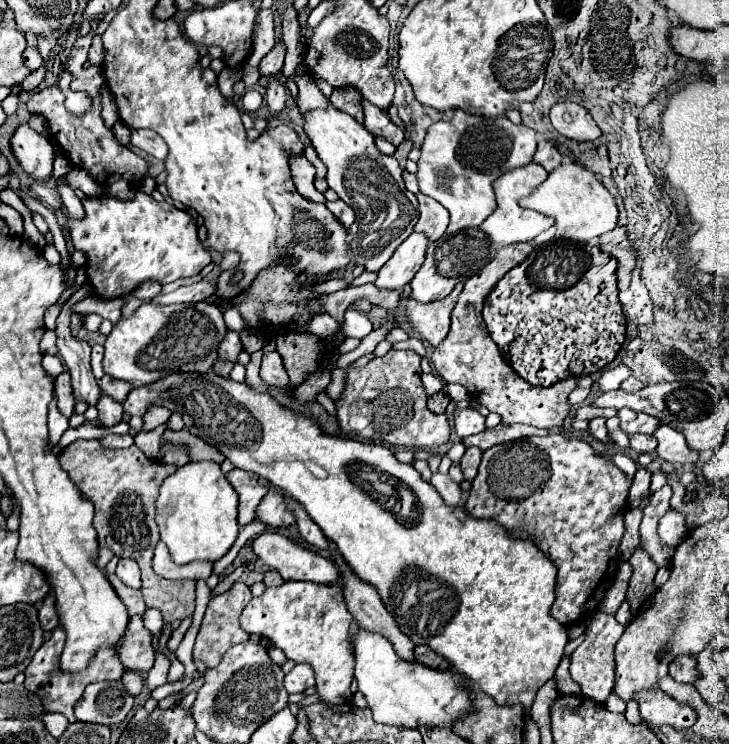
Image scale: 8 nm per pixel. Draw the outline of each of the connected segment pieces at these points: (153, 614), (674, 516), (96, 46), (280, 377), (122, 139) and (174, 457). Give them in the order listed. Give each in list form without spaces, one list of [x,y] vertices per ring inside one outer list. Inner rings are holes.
[[[147,608],[143,615],[143,622],[146,629],[154,635],[155,638],[153,640],[158,640],[157,634],[164,624],[161,613],[156,609]]]
[[[670,508],[670,510],[660,518],[658,534],[660,534],[662,542],[666,542],[670,548],[678,546],[680,540],[684,538],[684,534],[686,534],[684,518],[686,518],[686,514],[680,512],[680,510],[676,510],[676,508]]]
[[[94,36],[92,40],[92,46],[90,46],[90,52],[88,52],[88,60],[94,64],[94,66],[102,66],[102,60],[104,60],[104,48],[102,48],[102,40],[100,36]]]
[[[268,352],[262,358],[262,368],[260,368],[260,378],[268,386],[278,386],[278,388],[288,388],[290,378],[286,374],[286,368],[282,364],[282,358],[278,352]]]
[[[121,121],[116,122],[116,124],[113,126],[112,131],[118,140],[120,144],[123,146],[126,146],[127,148],[130,148],[130,137],[131,137],[131,130]],[[114,129],[115,132],[114,132]]]
[[[172,448],[172,450],[168,450],[166,454],[164,454],[164,464],[174,464],[174,466],[182,466],[182,464],[186,464],[190,458],[188,458],[188,454],[184,452],[184,450],[180,450],[180,448]]]

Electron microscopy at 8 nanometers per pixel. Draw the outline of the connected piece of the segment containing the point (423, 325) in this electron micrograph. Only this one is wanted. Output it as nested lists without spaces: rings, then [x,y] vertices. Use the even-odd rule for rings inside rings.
[[[458,284],[450,296],[430,302],[430,304],[408,300],[408,316],[412,320],[412,326],[432,346],[438,346],[446,338],[446,334],[450,330],[450,312],[456,306],[460,292],[462,292],[462,284]]]

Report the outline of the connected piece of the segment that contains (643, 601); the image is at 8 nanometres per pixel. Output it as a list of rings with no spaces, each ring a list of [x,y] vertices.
[[[640,546],[632,554],[630,564],[634,568],[634,574],[630,578],[626,598],[630,602],[632,614],[636,614],[636,612],[644,612],[644,608],[652,606],[652,600],[654,600],[654,594],[656,594],[654,576],[658,572],[658,566],[654,564],[654,560]]]

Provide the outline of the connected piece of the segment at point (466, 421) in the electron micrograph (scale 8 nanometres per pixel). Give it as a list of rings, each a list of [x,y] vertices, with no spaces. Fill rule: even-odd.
[[[456,408],[454,412],[454,430],[460,438],[478,434],[486,430],[486,418],[472,408]]]

